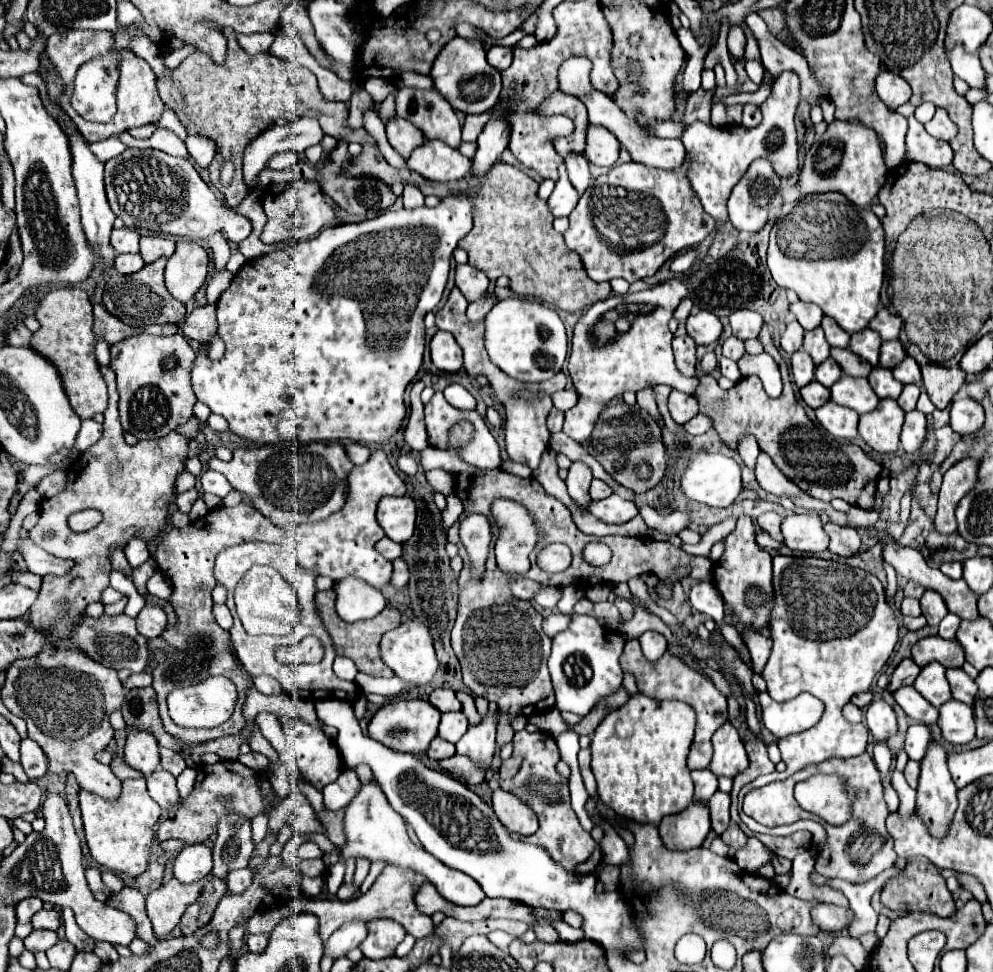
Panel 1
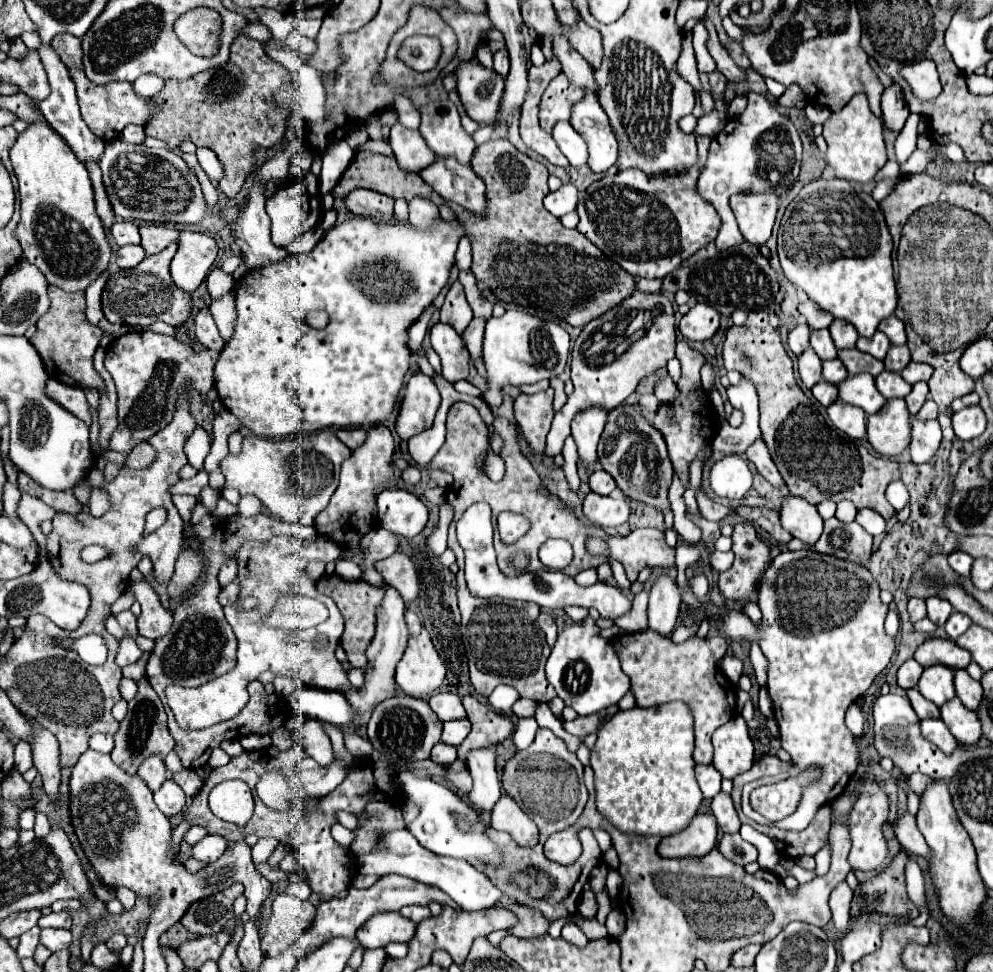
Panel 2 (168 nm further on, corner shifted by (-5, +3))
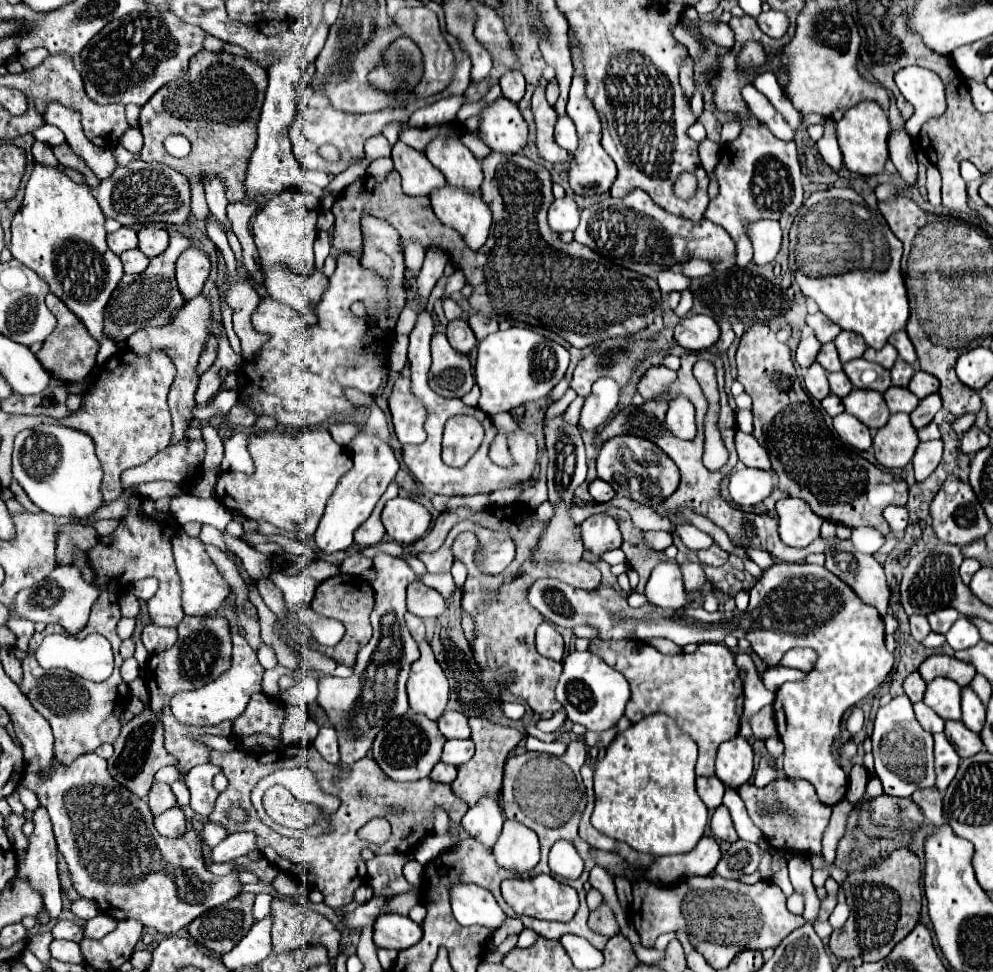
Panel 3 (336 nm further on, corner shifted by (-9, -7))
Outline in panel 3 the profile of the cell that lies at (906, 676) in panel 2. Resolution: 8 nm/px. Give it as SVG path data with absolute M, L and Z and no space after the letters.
M912 672L906 680L904 680L904 692L908 694L908 698L912 702L920 702L922 696L924 696L924 690L926 690L926 682L920 678L918 672Z

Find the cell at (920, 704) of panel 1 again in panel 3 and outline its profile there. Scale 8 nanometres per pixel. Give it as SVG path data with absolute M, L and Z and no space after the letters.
M918 702L914 704L914 714L916 714L916 720L920 722L920 726L926 730L926 732L944 732L944 720L932 712L924 702Z

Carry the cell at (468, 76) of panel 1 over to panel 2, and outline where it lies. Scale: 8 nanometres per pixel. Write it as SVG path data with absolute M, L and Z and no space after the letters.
M478 60L460 62L454 76L466 114L478 124L492 124L496 108L500 108L504 78L494 68L484 68Z

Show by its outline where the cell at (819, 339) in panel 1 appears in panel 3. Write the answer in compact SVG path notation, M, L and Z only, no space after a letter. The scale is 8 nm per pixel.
M828 342L828 344L822 346L822 350L818 354L818 362L822 364L822 368L826 372L840 372L842 370L842 362L838 358L838 352L836 352L834 342Z

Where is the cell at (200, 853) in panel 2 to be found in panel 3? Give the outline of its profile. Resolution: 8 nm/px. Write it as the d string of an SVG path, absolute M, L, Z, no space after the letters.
M236 832L212 848L212 860L214 862L232 862L240 856L246 856L252 850L256 850L256 834L254 832Z

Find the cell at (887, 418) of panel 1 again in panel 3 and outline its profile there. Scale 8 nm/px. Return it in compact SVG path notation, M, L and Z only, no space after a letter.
M894 414L890 416L888 424L882 426L880 430L874 432L874 454L876 460L894 470L894 468L904 468L918 446L918 434L916 428L910 422L908 414Z

